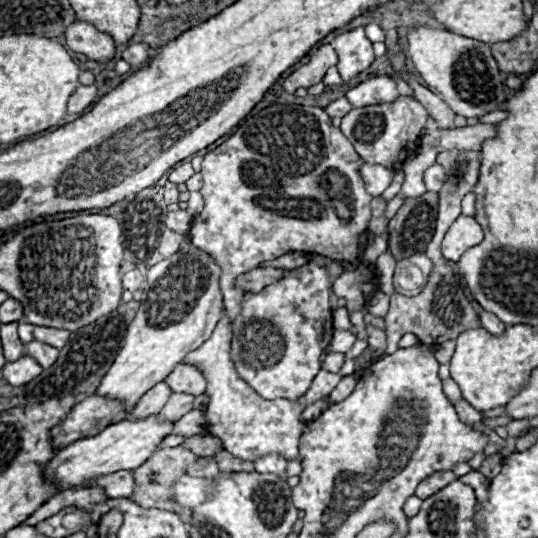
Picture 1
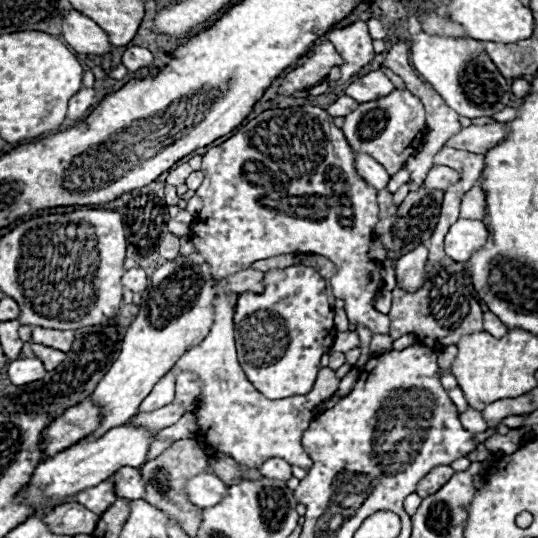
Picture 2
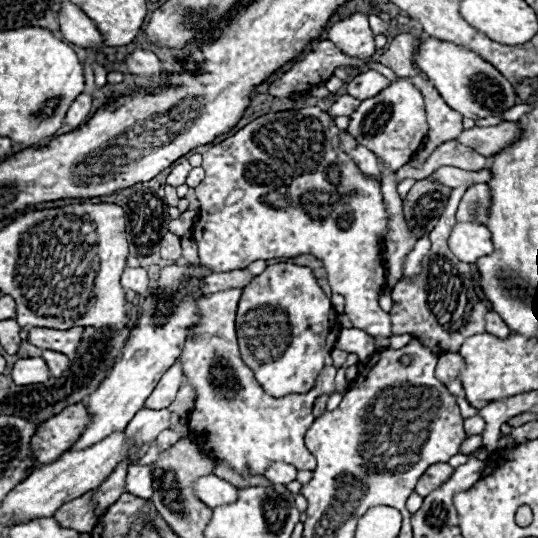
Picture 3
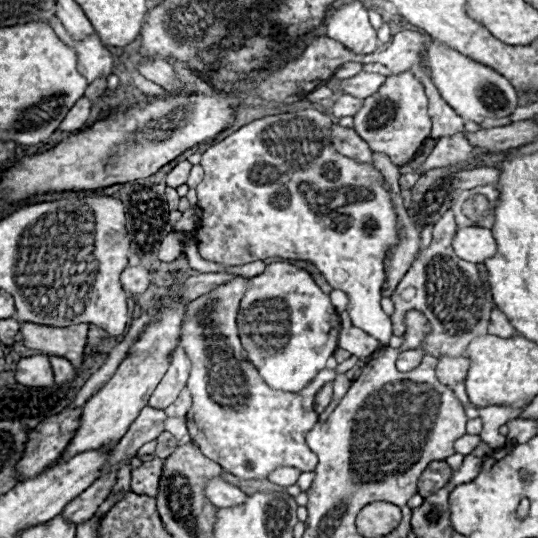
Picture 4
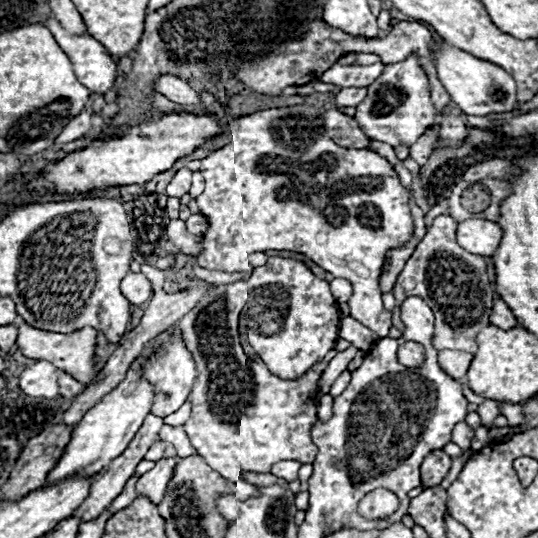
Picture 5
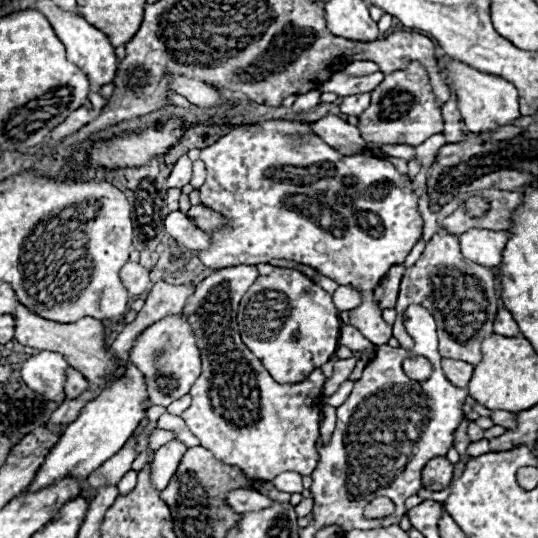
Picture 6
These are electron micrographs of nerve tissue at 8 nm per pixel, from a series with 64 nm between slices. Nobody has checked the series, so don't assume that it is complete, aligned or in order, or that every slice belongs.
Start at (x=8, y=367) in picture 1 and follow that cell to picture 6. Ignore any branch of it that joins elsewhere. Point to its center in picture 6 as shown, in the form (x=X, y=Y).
(x=45, y=372)

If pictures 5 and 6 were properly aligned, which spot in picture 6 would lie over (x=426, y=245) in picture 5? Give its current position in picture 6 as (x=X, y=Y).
(x=427, y=254)

